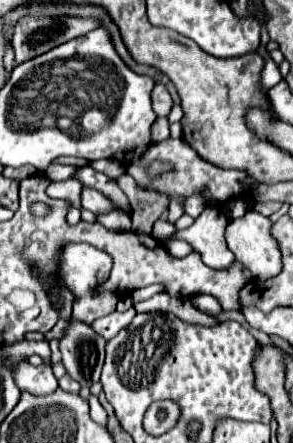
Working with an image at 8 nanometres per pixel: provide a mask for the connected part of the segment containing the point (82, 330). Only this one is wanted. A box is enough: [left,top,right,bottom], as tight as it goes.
[59,319,105,387]

